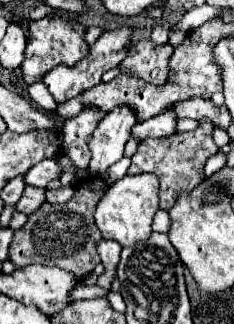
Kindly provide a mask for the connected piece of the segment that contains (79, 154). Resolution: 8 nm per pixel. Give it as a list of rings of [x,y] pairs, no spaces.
[[[88,106],[88,110],[82,110],[76,118],[70,118],[64,122],[64,152],[72,160],[74,166],[86,170],[90,162],[90,150],[88,150],[88,138],[92,136],[92,130],[98,126],[100,118],[104,118],[102,110],[96,110],[94,106]]]

